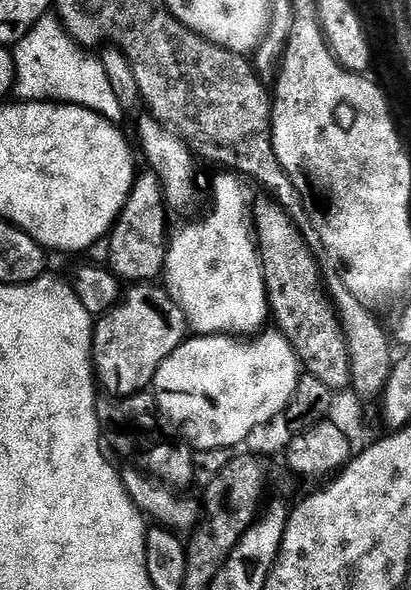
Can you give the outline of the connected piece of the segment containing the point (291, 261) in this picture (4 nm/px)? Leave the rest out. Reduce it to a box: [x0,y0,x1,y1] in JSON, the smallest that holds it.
[253,198,349,389]

